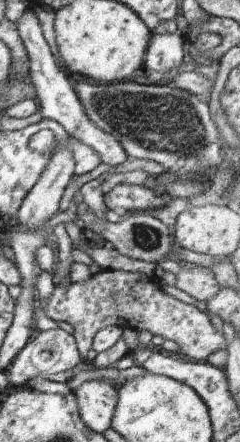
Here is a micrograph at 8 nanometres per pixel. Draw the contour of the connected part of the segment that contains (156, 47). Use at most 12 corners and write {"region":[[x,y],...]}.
{"region":[[184,36],[150,37],[145,70],[178,69],[188,57]]}

